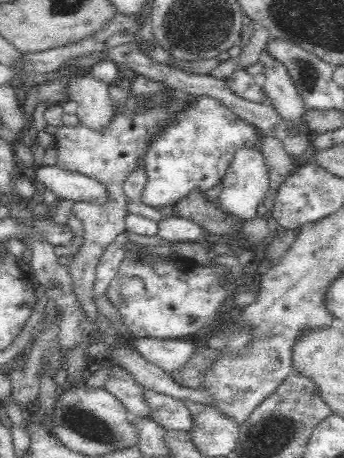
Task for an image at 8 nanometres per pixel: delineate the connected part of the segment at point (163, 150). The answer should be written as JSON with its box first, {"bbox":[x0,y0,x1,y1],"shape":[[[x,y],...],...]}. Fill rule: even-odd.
{"bbox":[138,96,258,207],"shape":[[[194,96],[192,103],[177,112],[176,121],[165,125],[147,147],[142,165],[148,172],[146,187],[138,197],[140,203],[150,207],[172,206],[186,199],[192,191],[205,192],[223,179],[229,163],[240,146],[258,145],[255,126],[240,119],[217,99]]]}

